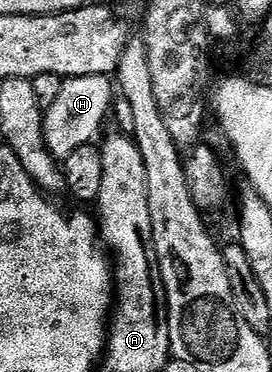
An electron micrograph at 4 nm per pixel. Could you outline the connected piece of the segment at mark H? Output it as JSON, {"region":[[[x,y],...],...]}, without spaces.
{"region":[[[111,76],[66,79],[60,89],[60,97],[56,97],[51,107],[45,108],[42,121],[46,147],[54,154],[54,158],[65,161],[72,153],[76,153],[76,149],[91,146],[95,142],[94,138],[99,134],[98,139],[103,134],[102,126],[106,118],[107,121],[111,118],[115,98],[116,87]]]}

